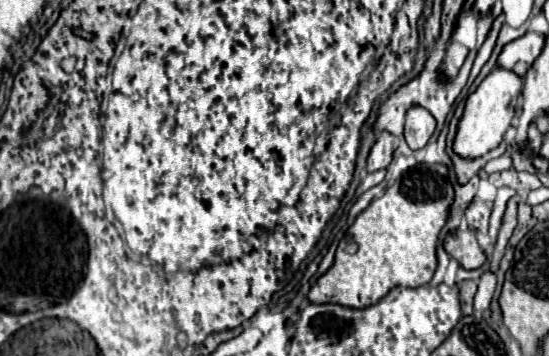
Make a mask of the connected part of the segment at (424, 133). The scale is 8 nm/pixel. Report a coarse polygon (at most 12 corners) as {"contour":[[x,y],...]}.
{"contour":[[409,108],[405,140],[411,150],[427,144],[435,118],[425,108]]}

